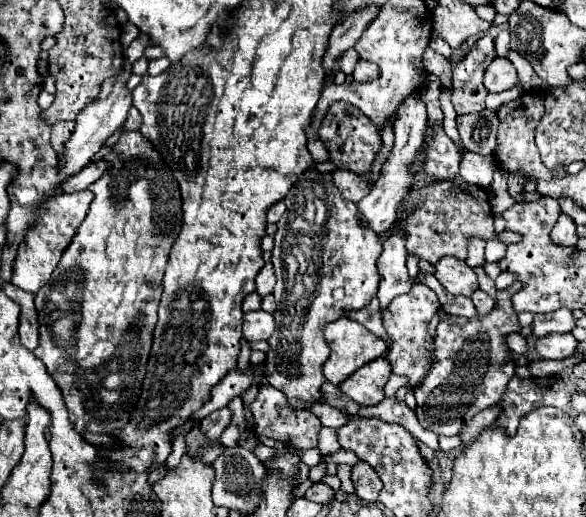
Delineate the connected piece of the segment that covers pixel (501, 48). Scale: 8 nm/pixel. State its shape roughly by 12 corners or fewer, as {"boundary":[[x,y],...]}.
{"boundary":[[504,28],[496,36],[496,54],[508,54],[510,30]]}

